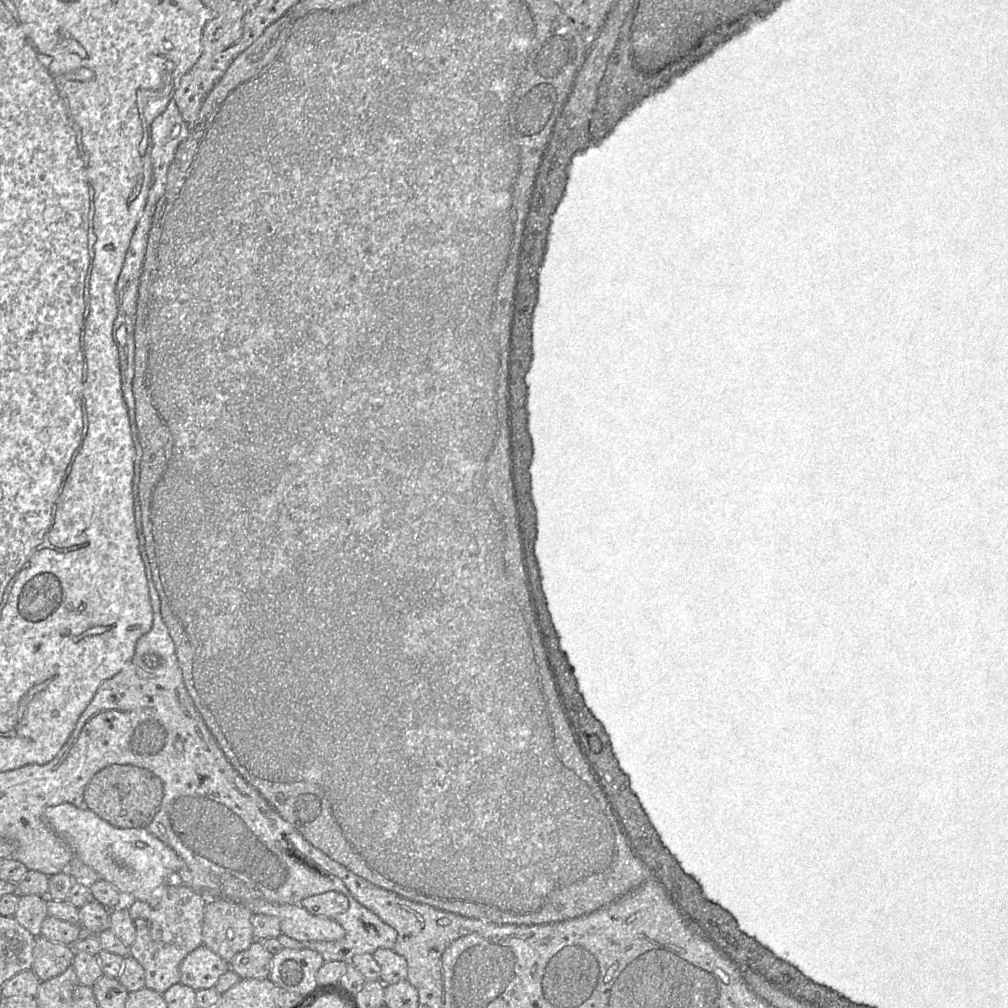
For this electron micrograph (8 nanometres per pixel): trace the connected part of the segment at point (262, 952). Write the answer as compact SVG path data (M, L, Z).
M254 940L246 950L230 961L230 969L240 978L268 978L272 956L263 941Z

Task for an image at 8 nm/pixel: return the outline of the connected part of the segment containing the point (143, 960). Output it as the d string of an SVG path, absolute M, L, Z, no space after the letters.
M163 883L159 886L159 904L151 907L141 900L130 900L128 912L134 923L136 937L129 947L129 955L134 957L145 972L145 987L163 994L169 987L180 982L180 964L191 951L202 944L202 921L207 898L200 892L178 883Z

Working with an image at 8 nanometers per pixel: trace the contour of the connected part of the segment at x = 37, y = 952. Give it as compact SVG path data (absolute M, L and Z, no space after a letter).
M35 937L31 970L45 981L63 973L73 962L75 951L71 945L52 942L45 937Z

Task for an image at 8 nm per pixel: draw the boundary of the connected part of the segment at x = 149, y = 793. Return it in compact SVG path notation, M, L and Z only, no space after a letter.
M110 765L98 771L86 785L84 807L116 828L145 828L159 810L162 781L149 770L132 765Z

